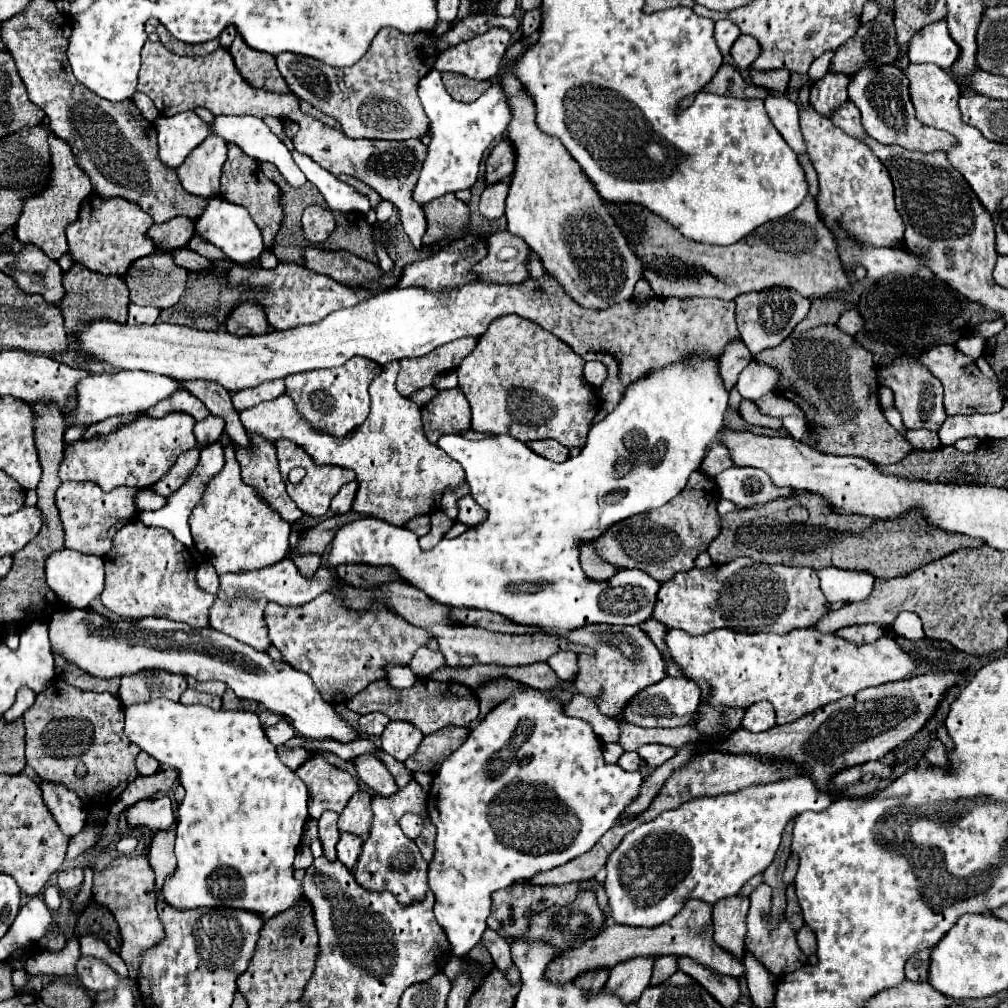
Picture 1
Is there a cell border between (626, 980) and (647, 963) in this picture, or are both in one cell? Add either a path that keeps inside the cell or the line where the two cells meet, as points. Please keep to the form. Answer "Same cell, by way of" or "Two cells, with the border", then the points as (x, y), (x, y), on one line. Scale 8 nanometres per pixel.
Same cell, by way of (628, 982)

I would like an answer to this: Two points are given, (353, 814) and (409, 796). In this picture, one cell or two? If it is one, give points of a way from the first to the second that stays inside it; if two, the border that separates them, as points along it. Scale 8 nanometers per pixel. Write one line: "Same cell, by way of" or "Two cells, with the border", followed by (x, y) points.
Two cells, with the border (368, 836), (369, 832), (371, 831), (372, 824), (371, 802), (373, 794)

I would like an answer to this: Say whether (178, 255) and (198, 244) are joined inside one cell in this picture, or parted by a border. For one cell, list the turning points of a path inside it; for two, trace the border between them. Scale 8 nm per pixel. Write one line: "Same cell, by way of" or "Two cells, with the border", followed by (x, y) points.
Two cells, with the border (188, 246), (189, 248), (191, 248), (191, 250), (194, 250), (195, 252), (197, 252), (197, 254), (200, 254), (205, 258), (208, 258), (210, 261)

